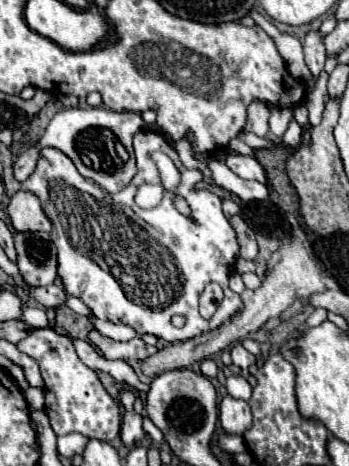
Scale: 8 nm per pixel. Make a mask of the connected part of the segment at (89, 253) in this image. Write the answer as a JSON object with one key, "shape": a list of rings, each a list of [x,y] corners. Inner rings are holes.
{"shape":[[[141,130],[135,134],[133,146],[135,146],[139,172],[131,180],[131,184],[117,194],[107,194],[95,182],[89,182],[87,178],[83,178],[75,170],[73,162],[55,148],[45,148],[41,152],[37,170],[23,182],[23,188],[33,192],[39,198],[45,216],[53,224],[51,238],[59,252],[57,254],[59,256],[59,276],[63,280],[63,286],[65,286],[67,294],[85,302],[99,320],[133,326],[139,336],[153,334],[167,342],[183,342],[183,340],[219,330],[225,322],[229,322],[229,318],[237,316],[243,310],[241,296],[229,288],[229,276],[239,258],[237,234],[221,210],[219,196],[215,196],[213,192],[205,190],[205,188],[199,188],[199,190],[195,188],[203,180],[203,174],[199,170],[185,168],[179,160],[179,154],[175,152],[175,148],[171,144],[167,144],[161,134],[157,134],[153,130]],[[155,150],[169,154],[169,158],[175,162],[177,170],[181,172],[181,184],[175,190],[165,190],[159,206],[155,206],[151,210],[143,210],[135,204],[137,186],[139,184],[161,184],[157,166],[151,160],[151,152],[155,152]],[[173,194],[181,194],[187,200],[187,204],[191,208],[191,216],[183,216],[181,212],[175,210]],[[209,282],[217,282],[223,288],[225,296],[223,296],[223,302],[217,306],[217,312],[211,318],[203,318],[199,314],[199,294],[203,292],[203,288]],[[173,316],[183,316],[185,326],[175,328],[171,324]]]}

